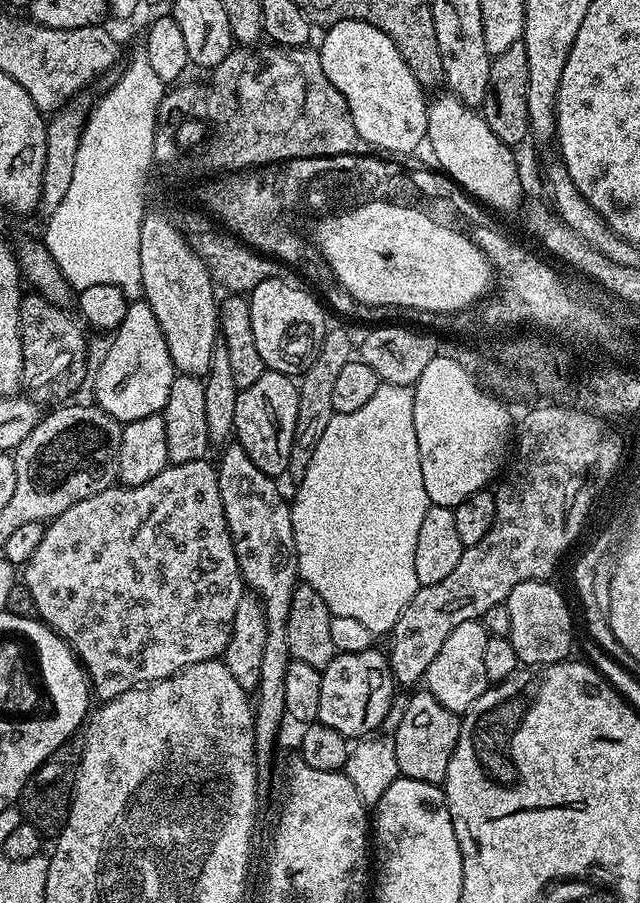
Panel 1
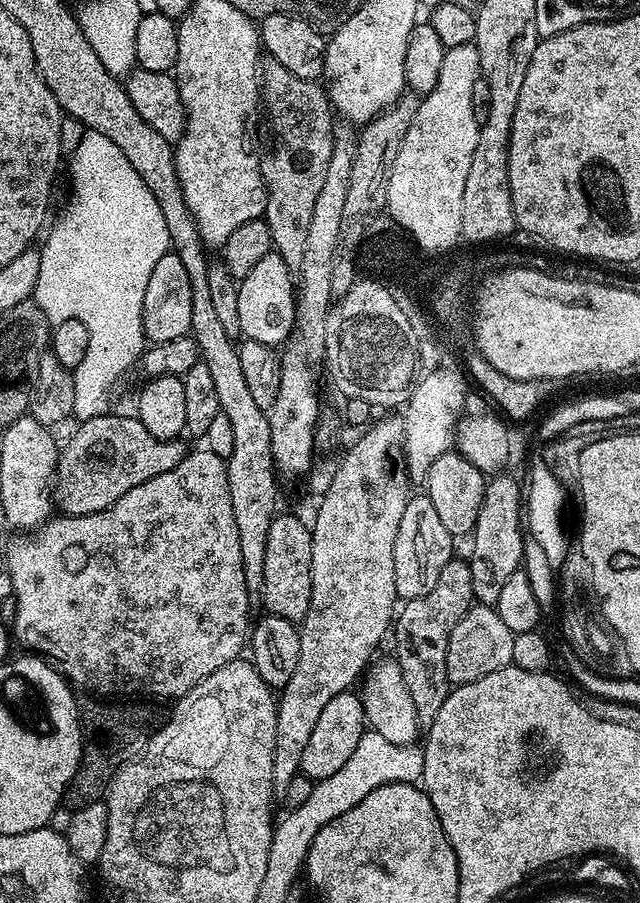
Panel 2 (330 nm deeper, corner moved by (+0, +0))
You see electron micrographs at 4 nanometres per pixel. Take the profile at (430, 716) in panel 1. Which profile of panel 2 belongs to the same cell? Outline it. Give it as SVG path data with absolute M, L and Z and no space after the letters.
M454 558L446 562L446 566L442 566L442 574L438 574L438 582L434 582L434 590L430 590L430 594L422 594L422 598L407 601L403 607L394 620L394 659L398 666L402 666L402 679L406 681L406 690L410 690L414 710L418 710L418 722L427 726L438 718L438 710L442 710L442 702L446 702L450 691L446 674L446 646L450 642L450 630L454 630L454 626L458 626L458 622L462 622L464 615L474 607L468 560Z

